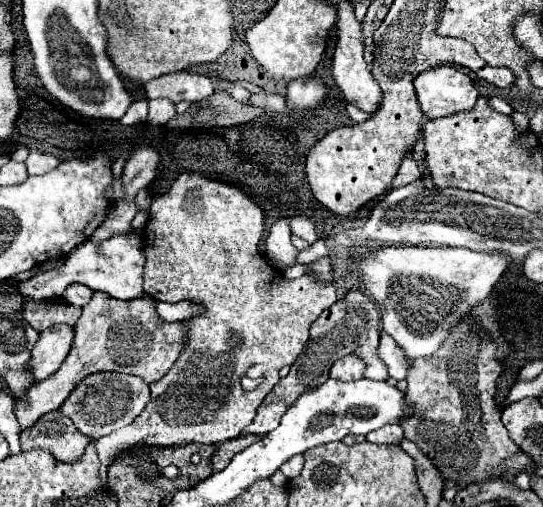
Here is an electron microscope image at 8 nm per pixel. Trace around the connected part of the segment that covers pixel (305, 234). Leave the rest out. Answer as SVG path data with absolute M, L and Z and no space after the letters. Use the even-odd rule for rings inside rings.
M303 214L293 216L293 218L289 220L289 228L291 228L291 232L293 232L295 236L299 236L299 238L307 240L309 244L317 242L317 238L319 238L319 236L317 236L317 232L315 232L313 222L311 222L307 216L303 216Z

